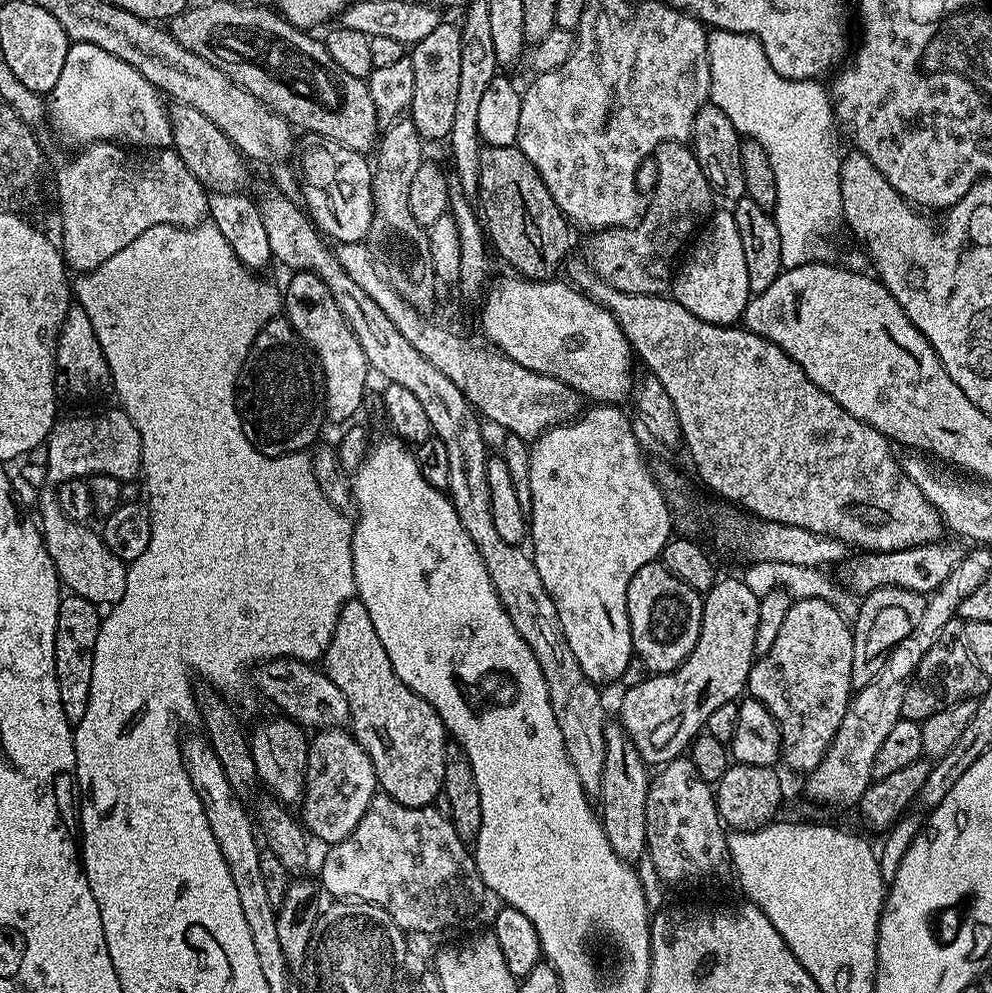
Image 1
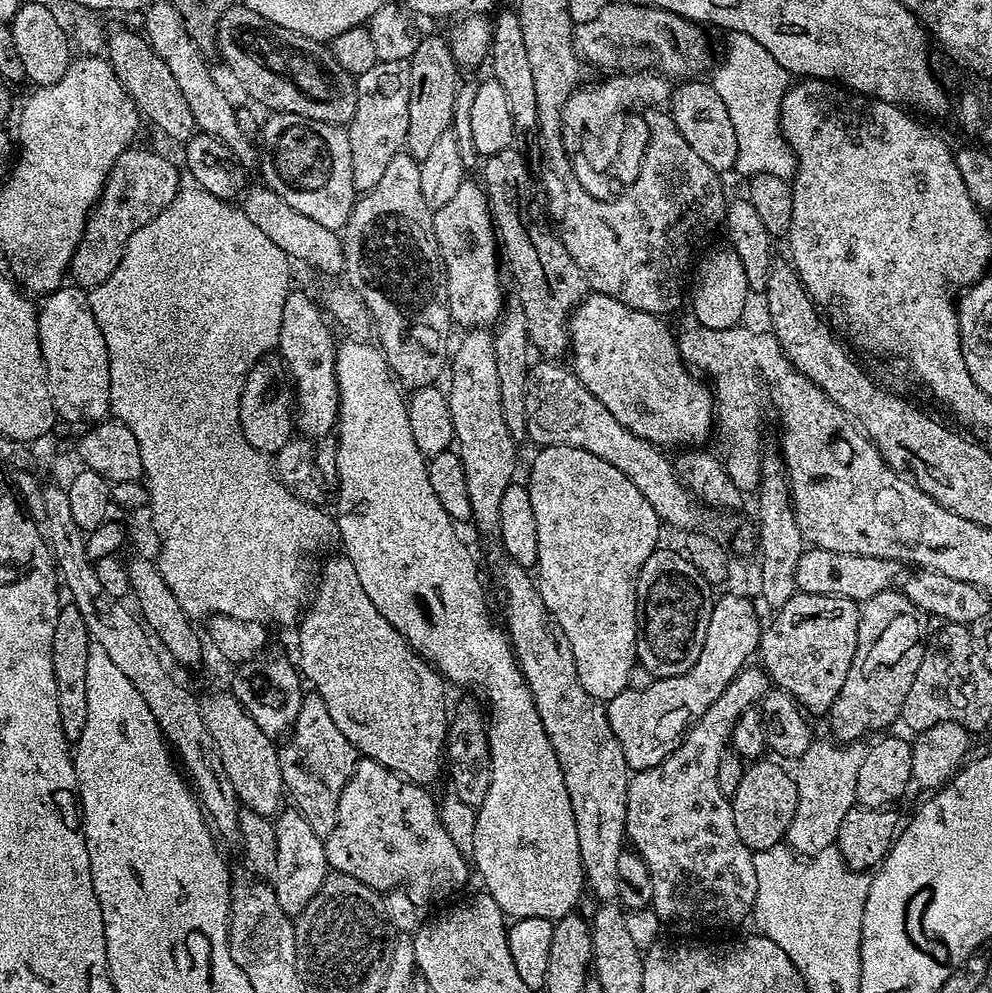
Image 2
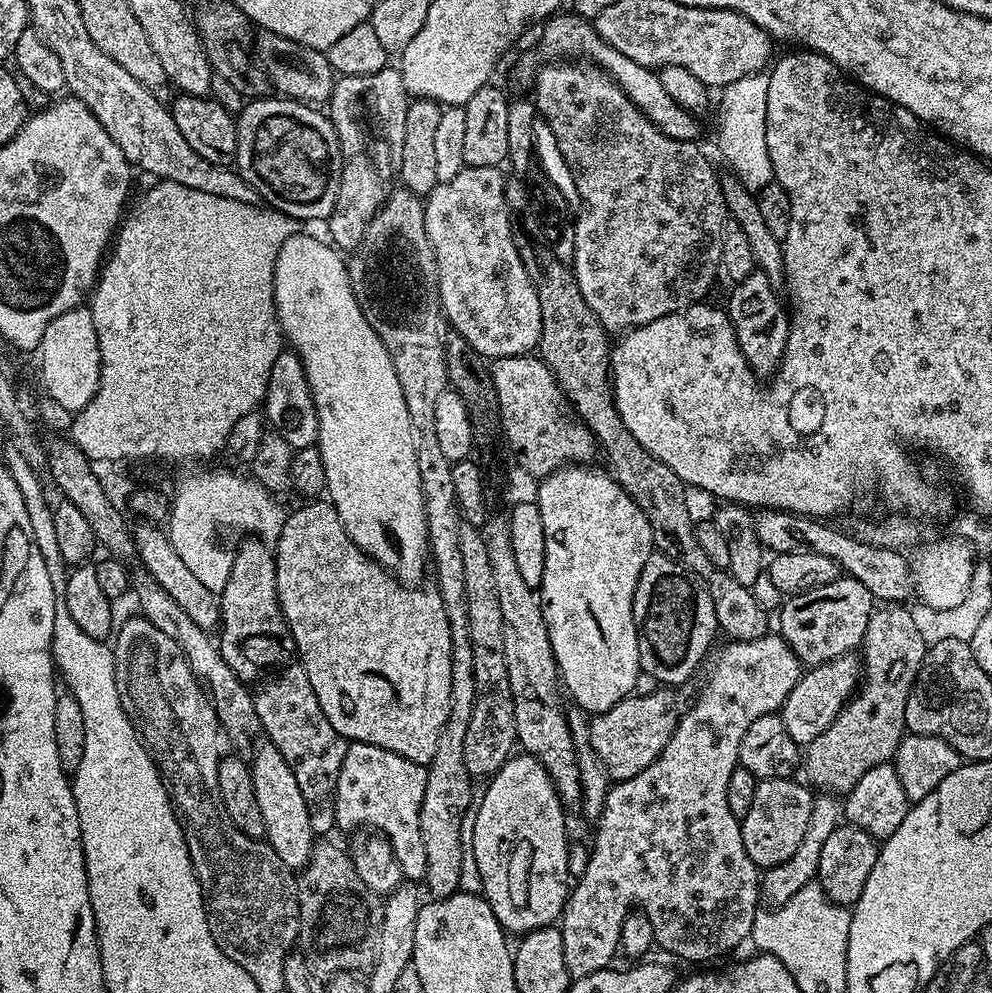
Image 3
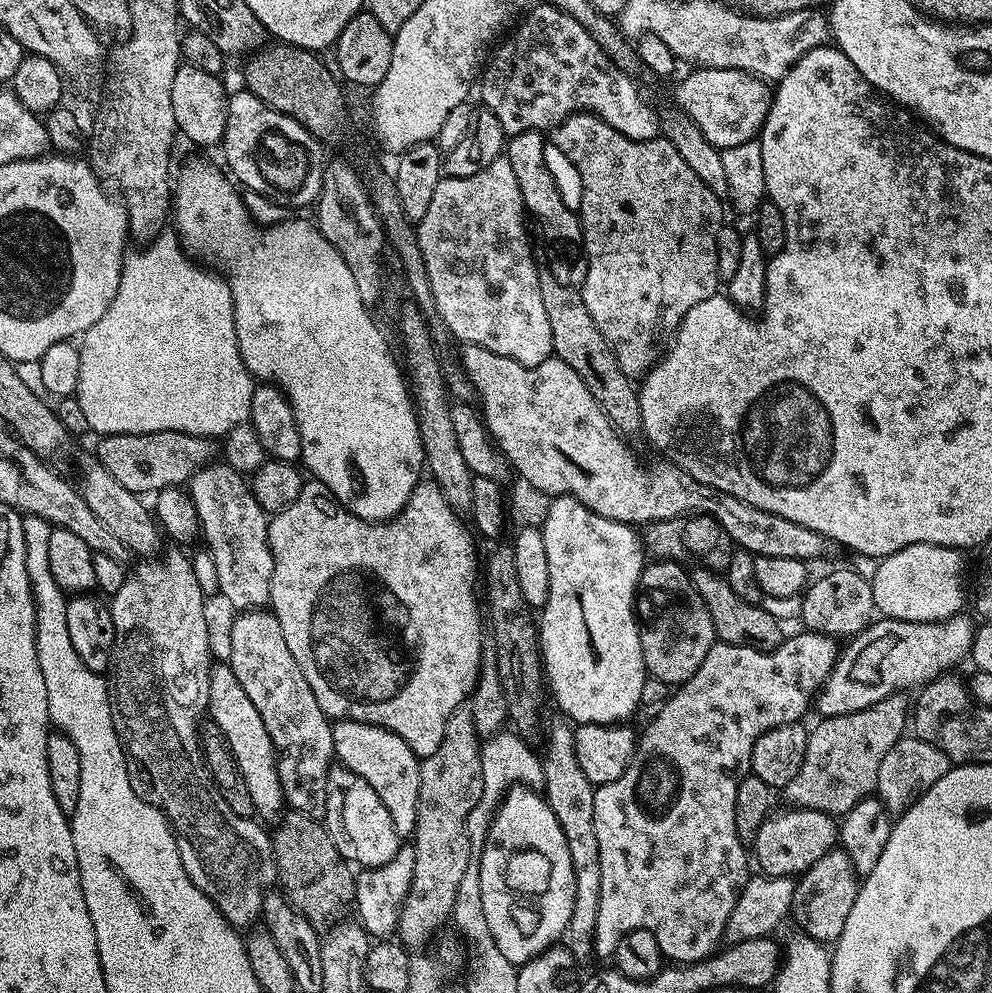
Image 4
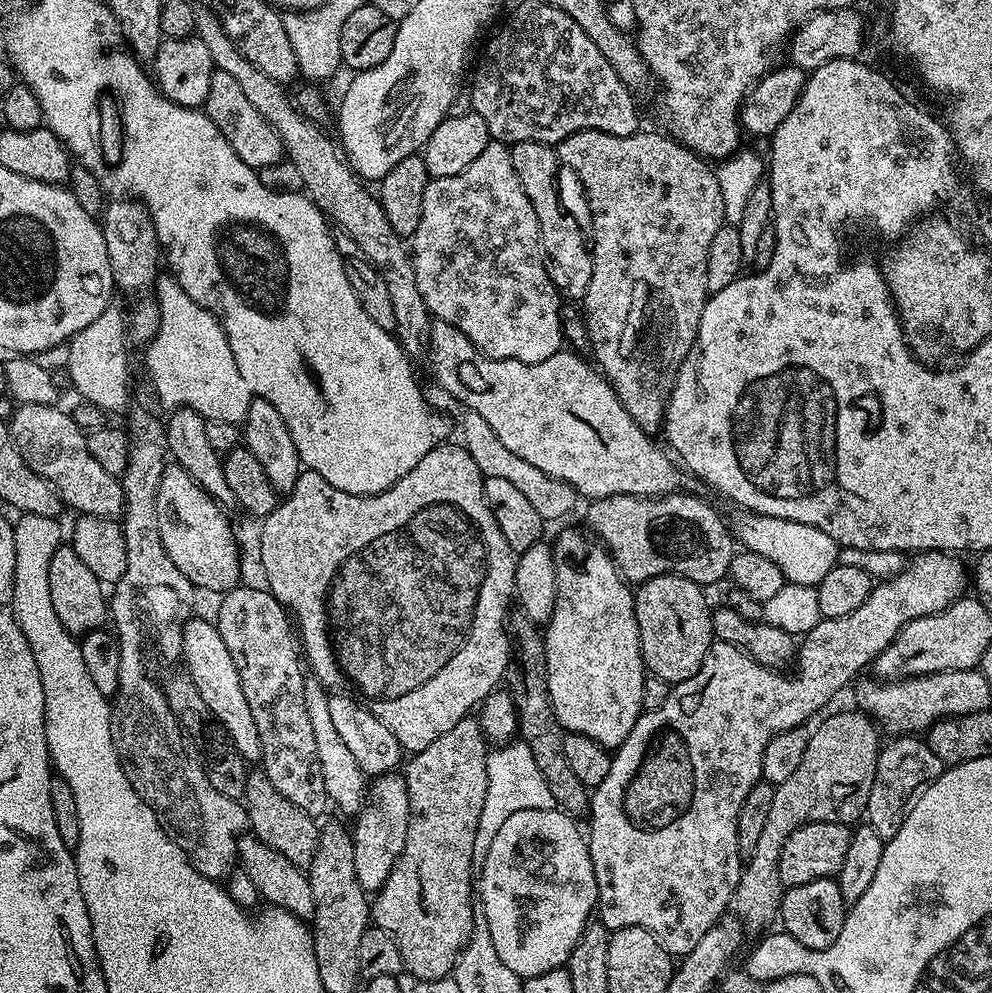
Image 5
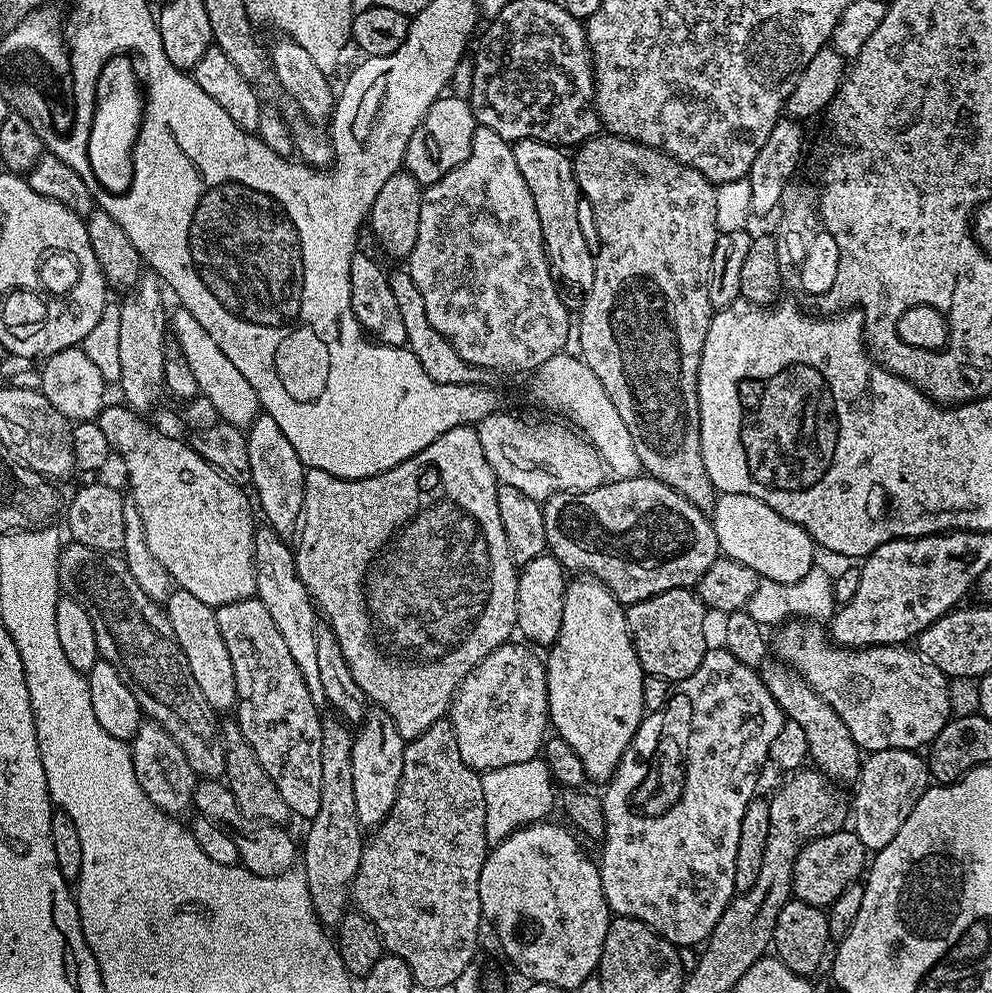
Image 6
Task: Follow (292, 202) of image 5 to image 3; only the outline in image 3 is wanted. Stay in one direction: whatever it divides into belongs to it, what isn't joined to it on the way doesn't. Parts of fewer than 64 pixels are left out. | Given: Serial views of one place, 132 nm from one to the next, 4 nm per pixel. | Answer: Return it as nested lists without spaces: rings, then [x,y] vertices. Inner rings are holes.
[[[293,234],[286,238],[282,250],[276,259],[274,270],[274,302],[276,303],[276,317],[280,323],[280,331],[287,347],[296,353],[306,370],[306,382],[312,391],[314,406],[318,414],[318,438],[315,446],[319,449],[322,467],[325,471],[325,489],[327,499],[334,507],[346,534],[366,553],[371,560],[378,561],[387,572],[392,573],[401,584],[416,586],[424,576],[424,564],[429,563],[430,549],[428,546],[428,519],[424,509],[424,495],[422,494],[422,478],[418,478],[418,458],[410,435],[410,414],[406,414],[406,398],[402,398],[402,386],[398,383],[398,374],[394,374],[394,366],[390,362],[390,354],[386,346],[382,346],[382,338],[374,334],[374,326],[366,322],[366,314],[358,306],[354,298],[354,290],[350,286],[348,266],[345,257],[331,243],[319,240],[316,236],[300,236]]]

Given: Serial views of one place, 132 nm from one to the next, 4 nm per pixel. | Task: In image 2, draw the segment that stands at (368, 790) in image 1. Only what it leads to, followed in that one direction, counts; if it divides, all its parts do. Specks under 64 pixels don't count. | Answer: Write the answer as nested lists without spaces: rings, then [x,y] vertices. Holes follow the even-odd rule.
[[[315,694],[305,695],[300,713],[287,740],[288,744],[281,743],[278,748],[284,791],[294,807],[302,814],[302,818],[306,818],[310,830],[314,830],[314,834],[323,838],[330,834],[330,830],[334,830],[334,822],[338,822],[338,798],[346,782],[350,782],[350,774],[354,774],[356,769],[358,759],[356,747],[346,738],[346,734],[342,734],[342,730],[338,730],[338,726],[334,726],[334,718],[330,718],[326,702],[322,702],[322,698]]]

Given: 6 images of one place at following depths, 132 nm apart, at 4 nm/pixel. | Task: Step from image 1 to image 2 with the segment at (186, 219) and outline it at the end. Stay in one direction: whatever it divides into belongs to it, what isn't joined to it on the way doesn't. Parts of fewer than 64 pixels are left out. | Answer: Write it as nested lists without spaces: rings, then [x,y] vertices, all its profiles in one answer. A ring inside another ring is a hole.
[[[129,146],[116,159],[95,208],[88,215],[84,236],[74,250],[70,269],[71,283],[78,288],[91,290],[102,286],[102,282],[114,274],[118,262],[122,262],[122,254],[134,230],[142,230],[146,222],[158,218],[158,214],[162,214],[180,193],[179,170],[166,157],[148,148],[136,147]]]

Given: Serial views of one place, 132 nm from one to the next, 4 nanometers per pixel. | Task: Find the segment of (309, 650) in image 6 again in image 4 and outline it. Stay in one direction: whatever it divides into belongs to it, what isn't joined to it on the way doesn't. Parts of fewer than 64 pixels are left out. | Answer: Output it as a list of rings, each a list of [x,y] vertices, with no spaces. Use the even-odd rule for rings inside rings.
[[[334,766],[328,771],[328,797],[322,823],[334,846],[338,846],[338,854],[342,854],[349,865],[360,864],[361,869],[386,866],[402,847],[394,818],[390,818],[390,810],[386,810],[382,798],[374,794],[374,786],[370,786],[366,778],[358,778],[354,770],[343,766]]]

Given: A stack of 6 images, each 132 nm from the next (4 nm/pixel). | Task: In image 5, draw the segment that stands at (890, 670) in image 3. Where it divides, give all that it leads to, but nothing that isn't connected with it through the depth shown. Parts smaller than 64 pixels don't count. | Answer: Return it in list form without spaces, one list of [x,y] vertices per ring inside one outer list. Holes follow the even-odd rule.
[[[859,710],[851,711],[825,715],[825,720],[816,729],[811,729],[806,755],[794,769],[793,776],[775,785],[774,803],[762,826],[758,846],[754,846],[754,854],[747,857],[743,865],[730,905],[731,915],[749,933],[767,929],[767,924],[780,915],[780,903],[786,889],[778,874],[778,862],[782,846],[786,846],[786,838],[790,838],[794,830],[814,822],[852,826],[864,816],[866,802],[870,802],[870,786],[874,786],[874,770],[880,757],[882,732],[872,717]]]

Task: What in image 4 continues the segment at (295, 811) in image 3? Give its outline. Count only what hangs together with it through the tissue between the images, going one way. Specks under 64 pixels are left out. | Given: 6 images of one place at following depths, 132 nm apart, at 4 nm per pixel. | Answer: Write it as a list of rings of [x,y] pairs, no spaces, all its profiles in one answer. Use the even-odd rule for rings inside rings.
[[[227,662],[213,663],[210,670],[210,698],[207,715],[211,723],[216,724],[218,730],[222,730],[230,746],[234,762],[246,781],[246,790],[250,794],[253,813],[264,822],[276,819],[279,821],[286,805],[282,778],[278,776],[276,769],[276,747],[266,730],[266,722],[262,722],[262,714],[258,714],[254,702],[250,702],[250,698],[246,695],[246,690],[242,690],[242,682],[234,678],[232,665]]]

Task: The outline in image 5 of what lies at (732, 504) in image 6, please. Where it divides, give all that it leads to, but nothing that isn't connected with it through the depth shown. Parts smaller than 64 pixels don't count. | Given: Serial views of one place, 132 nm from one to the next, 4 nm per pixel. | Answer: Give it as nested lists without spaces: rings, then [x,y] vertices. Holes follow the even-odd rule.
[[[748,512],[737,522],[736,528],[734,524],[734,534],[747,551],[758,553],[779,566],[785,581],[791,584],[816,587],[837,564],[839,545],[822,530],[805,523]]]

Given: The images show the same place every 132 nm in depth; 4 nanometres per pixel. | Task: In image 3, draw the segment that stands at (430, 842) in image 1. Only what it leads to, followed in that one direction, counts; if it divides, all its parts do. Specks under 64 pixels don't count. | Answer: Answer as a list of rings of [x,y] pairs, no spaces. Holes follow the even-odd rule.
[[[354,740],[349,743],[348,749],[346,750],[346,758],[342,758],[342,770],[338,774],[338,786],[336,787],[336,828],[344,832],[352,832],[355,828],[364,827],[372,828],[368,830],[375,830],[379,835],[390,842],[390,846],[394,850],[394,858],[398,858],[398,862],[400,863],[400,869],[404,872],[405,877],[412,882],[423,881],[424,875],[426,874],[426,846],[422,838],[420,811],[422,810],[422,798],[426,794],[427,777],[428,770],[425,765],[410,762],[410,758],[402,758],[402,754],[394,754],[390,750],[382,750],[382,746],[370,746],[366,742]]]

